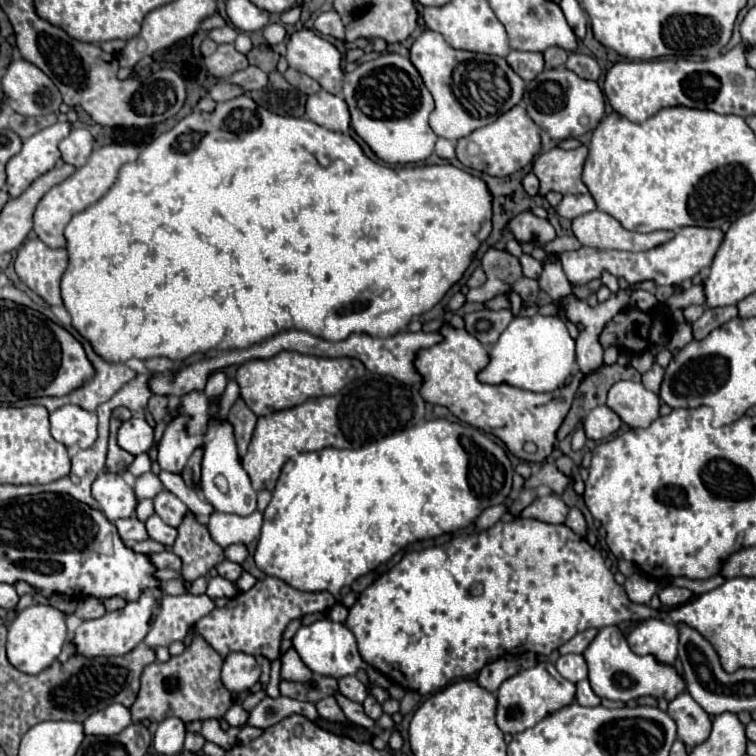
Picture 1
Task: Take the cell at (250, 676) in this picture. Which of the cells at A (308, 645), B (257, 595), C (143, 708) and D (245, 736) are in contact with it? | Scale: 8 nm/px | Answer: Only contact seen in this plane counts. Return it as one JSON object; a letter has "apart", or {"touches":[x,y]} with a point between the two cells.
{"A":"apart","B":{"touches":[240,651]},"C":{"touches":[222,682]},"D":"apart"}

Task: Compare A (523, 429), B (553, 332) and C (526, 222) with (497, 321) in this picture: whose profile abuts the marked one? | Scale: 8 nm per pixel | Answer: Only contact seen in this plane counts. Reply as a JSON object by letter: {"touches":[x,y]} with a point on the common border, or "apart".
{"A":{"touches":[476,338]},"B":{"touches":[501,333]},"C":"apart"}

